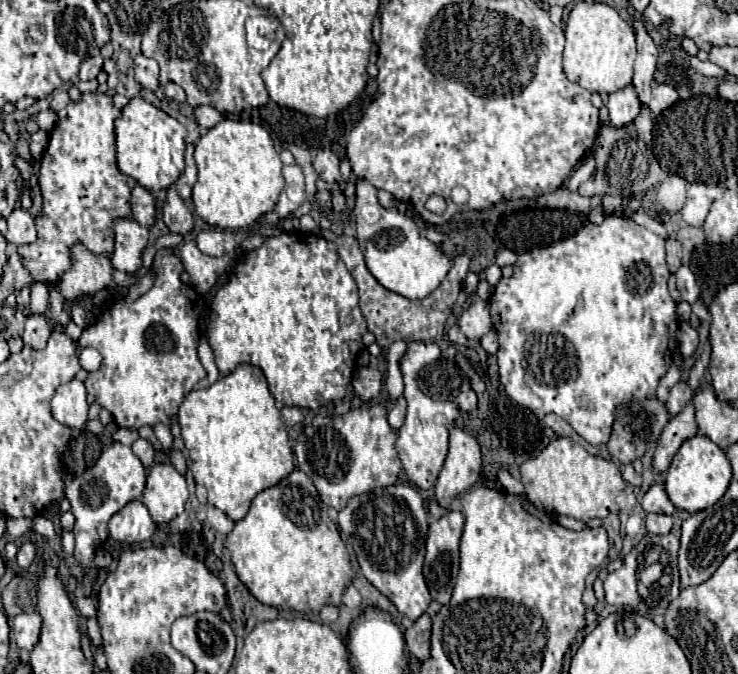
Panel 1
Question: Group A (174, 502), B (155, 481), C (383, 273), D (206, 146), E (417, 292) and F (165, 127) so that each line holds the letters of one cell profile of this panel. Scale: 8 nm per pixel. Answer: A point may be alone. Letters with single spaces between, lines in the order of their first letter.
A B
C E
D
F

